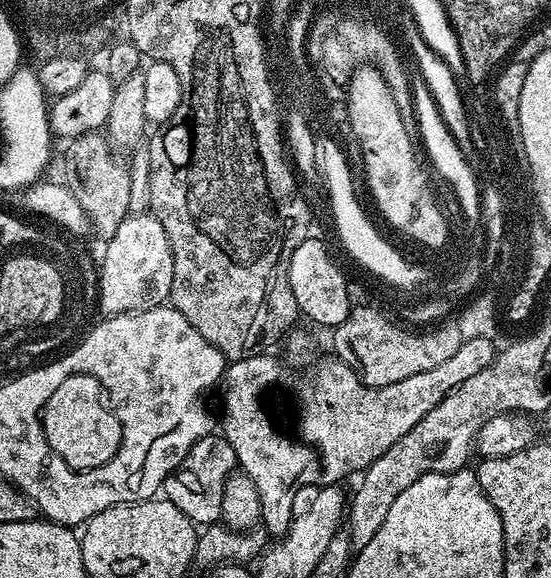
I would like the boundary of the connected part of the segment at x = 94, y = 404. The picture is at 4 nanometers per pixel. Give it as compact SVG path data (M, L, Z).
M76 372L63 380L42 409L42 423L49 451L68 464L76 464L72 466L99 466L112 460L121 444L121 422L109 406L104 387L93 375Z

